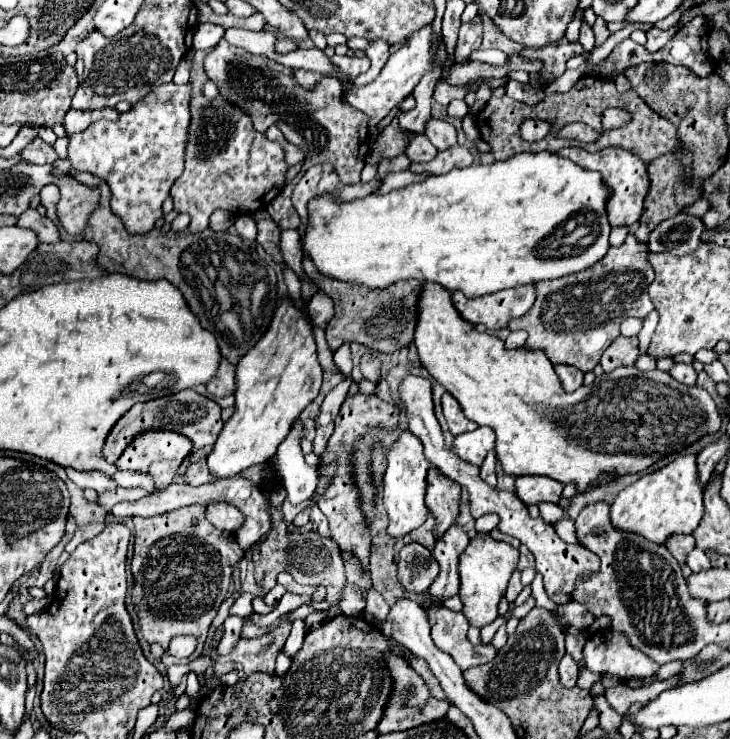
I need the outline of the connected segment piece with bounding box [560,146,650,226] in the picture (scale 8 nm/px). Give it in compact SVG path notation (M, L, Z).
M576 146L560 150L560 156L570 158L572 162L584 166L586 170L598 170L602 174L606 186L612 190L612 198L608 200L608 218L612 226L622 226L622 224L630 226L640 220L640 214L644 212L644 200L650 188L648 170L646 164L640 162L640 158L636 158L624 148L604 148L600 152L586 152L584 148L576 148Z

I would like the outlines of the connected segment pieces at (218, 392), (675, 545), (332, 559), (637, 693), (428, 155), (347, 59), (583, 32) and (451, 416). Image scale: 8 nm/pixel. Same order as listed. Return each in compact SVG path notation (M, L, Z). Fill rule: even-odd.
M222 358L218 374L216 374L214 382L208 382L206 390L210 396L216 396L216 398L234 394L236 392L236 366L230 364L226 358Z
M672 534L668 540L666 540L666 548L672 552L672 556L684 564L686 562L686 554L696 546L692 534Z
M280 485L277 486L270 496L270 517L275 518L272 522L275 527L268 533L267 539L263 544L252 546L252 559L256 564L256 578L262 580L266 588L272 588L276 582L278 572L288 570L298 584L324 584L326 586L326 602L330 604L328 610L329 617L334 618L340 615L338 601L342 590L346 586L346 576L344 562L342 562L342 552L336 546L334 540L322 538L318 532L292 532L290 533L283 520L281 506L286 498L286 490Z
M680 672L666 678L666 680L660 680L660 682L654 682L652 686L640 686L640 688L630 688L626 686L624 682L620 682L618 686L614 688L608 688L604 698L608 700L608 704L618 712L618 714L626 714L628 708L636 702L650 702L652 698L656 698L656 694L660 694L662 690L666 688L674 688L676 684L680 682Z
M410 132L410 138L406 140L406 150L404 154L412 160L412 162L430 162L436 158L438 150L428 142L428 138L424 134L414 134Z
M332 56L330 58L338 68L340 68L340 74L344 78L350 78L354 80L358 74L366 72L370 68L370 60L364 56L364 58L352 58L352 56Z
M582 18L582 28L580 28L580 44L590 52L594 48L594 34L592 34L592 28L590 24Z
M444 392L444 396L442 396L442 408L444 408L444 416L446 416L446 422L448 422L448 428L450 428L450 432L452 432L454 436L478 428L476 422L468 420L468 418L464 416L464 412L460 410L460 404L458 404L456 398L452 398L448 392Z

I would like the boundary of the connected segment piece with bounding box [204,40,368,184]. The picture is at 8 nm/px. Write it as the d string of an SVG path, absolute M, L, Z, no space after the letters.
M222 40L206 56L204 70L232 106L252 116L256 130L264 132L268 126L278 126L284 132L284 138L304 152L302 172L314 164L328 162L334 164L334 170L344 184L360 182L360 172L368 154L368 116L352 108L342 98L340 80L334 76L322 76L314 88L304 88L296 82L292 68L286 68L266 56L248 54L246 50Z

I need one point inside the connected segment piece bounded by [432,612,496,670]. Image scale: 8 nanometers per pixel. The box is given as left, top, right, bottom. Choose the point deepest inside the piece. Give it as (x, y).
(450, 635)

